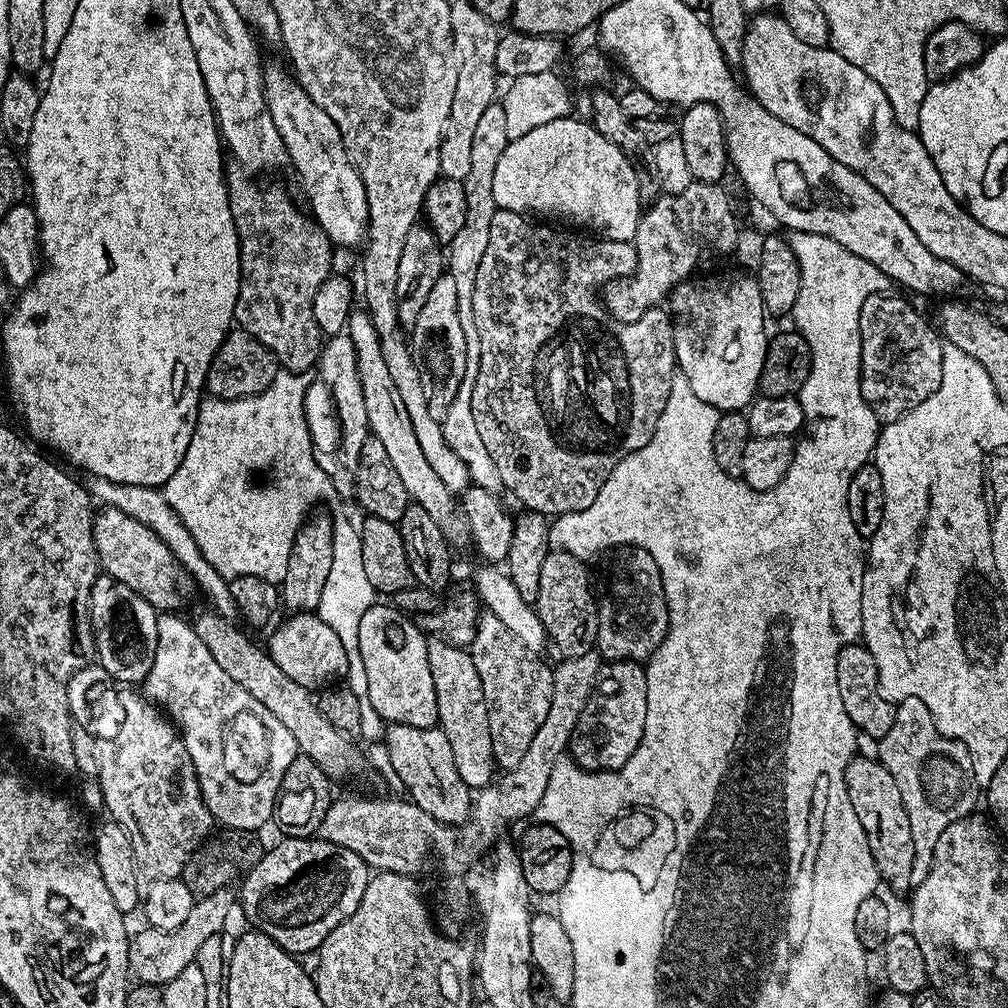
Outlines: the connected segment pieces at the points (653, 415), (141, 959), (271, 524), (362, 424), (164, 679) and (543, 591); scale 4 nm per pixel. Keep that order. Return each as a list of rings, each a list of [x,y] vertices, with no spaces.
[[[497,208],[490,223],[490,242],[487,243],[486,254],[479,263],[478,276],[474,283],[474,319],[479,335],[482,354],[479,373],[474,387],[474,426],[478,426],[478,435],[494,458],[494,466],[498,466],[498,474],[502,474],[502,482],[507,491],[512,491],[524,503],[529,512],[540,512],[545,518],[555,518],[562,514],[581,512],[598,498],[598,490],[610,478],[614,466],[626,458],[634,450],[646,446],[654,434],[654,426],[658,426],[658,418],[662,410],[666,410],[666,398],[670,398],[672,377],[677,375],[676,351],[674,350],[674,334],[672,321],[663,307],[657,306],[646,310],[642,318],[633,324],[618,322],[605,310],[597,290],[603,289],[606,282],[618,280],[622,276],[630,276],[636,270],[637,245],[632,242],[614,242],[603,238],[593,238],[588,234],[577,234],[572,230],[555,232],[555,227],[533,222],[521,213],[511,212],[505,208]]]
[[[231,887],[218,890],[209,896],[199,897],[193,903],[188,917],[182,926],[173,932],[163,932],[157,928],[141,927],[140,933],[133,935],[128,942],[128,971],[141,984],[155,984],[163,986],[170,982],[170,978],[178,978],[181,970],[196,963],[196,955],[201,945],[209,937],[221,935],[223,928],[229,923],[226,913],[234,902],[234,892]]]
[[[280,370],[268,389],[256,396],[244,400],[205,399],[198,410],[194,438],[186,446],[186,458],[164,483],[166,502],[186,522],[186,530],[194,534],[206,562],[227,581],[236,576],[253,576],[279,585],[286,578],[296,531],[319,500],[334,496],[333,477],[328,477],[316,461],[312,432],[304,417],[308,378],[308,372]]]
[[[347,334],[327,337],[320,349],[318,373],[320,380],[328,387],[332,395],[332,404],[336,407],[336,420],[340,423],[340,464],[355,474],[358,470],[358,454],[362,454],[362,442],[370,434],[366,418],[366,398],[362,398],[362,384],[358,382],[358,364],[354,354],[354,344]]]
[[[176,612],[158,615],[158,650],[154,654],[154,666],[150,666],[150,674],[144,679],[142,695],[157,709],[163,710],[179,728],[196,771],[196,784],[213,821],[225,828],[256,832],[267,820],[269,823],[273,819],[280,783],[290,762],[294,762],[298,755],[294,734],[290,734],[290,730],[286,730],[286,726],[282,726],[282,722],[278,722],[278,718],[274,718],[274,714],[262,706],[262,702],[250,698],[250,694],[246,694],[238,682],[229,678],[226,670],[214,662],[214,654],[206,650],[206,642],[198,638],[191,623],[187,619],[184,621]]]
[[[550,550],[542,562],[542,578],[538,585],[536,613],[544,627],[547,639],[556,643],[561,657],[578,656],[595,649],[598,630],[597,593],[592,593],[589,565],[569,552]]]

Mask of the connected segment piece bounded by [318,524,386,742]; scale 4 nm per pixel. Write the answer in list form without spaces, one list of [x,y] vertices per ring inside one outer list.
[[[344,524],[333,527],[332,549],[334,550],[334,562],[330,566],[330,578],[326,578],[326,586],[322,590],[322,598],[318,615],[322,622],[326,622],[334,633],[338,634],[342,648],[348,655],[348,674],[346,686],[354,690],[354,698],[358,698],[358,710],[364,712],[364,720],[360,723],[359,735],[365,736],[365,741],[383,741],[386,731],[385,721],[381,720],[379,714],[370,706],[368,687],[366,686],[366,670],[362,666],[362,654],[358,646],[358,622],[362,622],[362,614],[370,610],[377,603],[378,594],[370,581],[366,579],[366,570],[362,567],[362,542],[359,531],[355,527]]]

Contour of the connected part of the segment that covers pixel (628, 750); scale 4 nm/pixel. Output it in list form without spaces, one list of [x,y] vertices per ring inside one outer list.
[[[635,660],[601,663],[592,693],[574,726],[567,755],[588,772],[617,772],[638,750],[646,730],[645,665]]]

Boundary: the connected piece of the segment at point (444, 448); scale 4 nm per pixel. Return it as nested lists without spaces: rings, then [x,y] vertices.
[[[398,310],[389,312],[367,312],[372,320],[374,330],[378,330],[378,338],[382,346],[382,358],[386,362],[386,370],[390,370],[390,379],[394,381],[394,390],[402,398],[406,405],[406,414],[410,414],[410,426],[414,426],[414,435],[418,437],[418,447],[422,450],[426,462],[430,462],[434,474],[453,494],[467,493],[470,488],[468,478],[468,464],[450,450],[450,446],[444,437],[444,425],[438,419],[437,413],[428,405],[428,395],[424,392],[424,383],[420,380],[420,365],[406,339],[405,329],[398,318]]]

